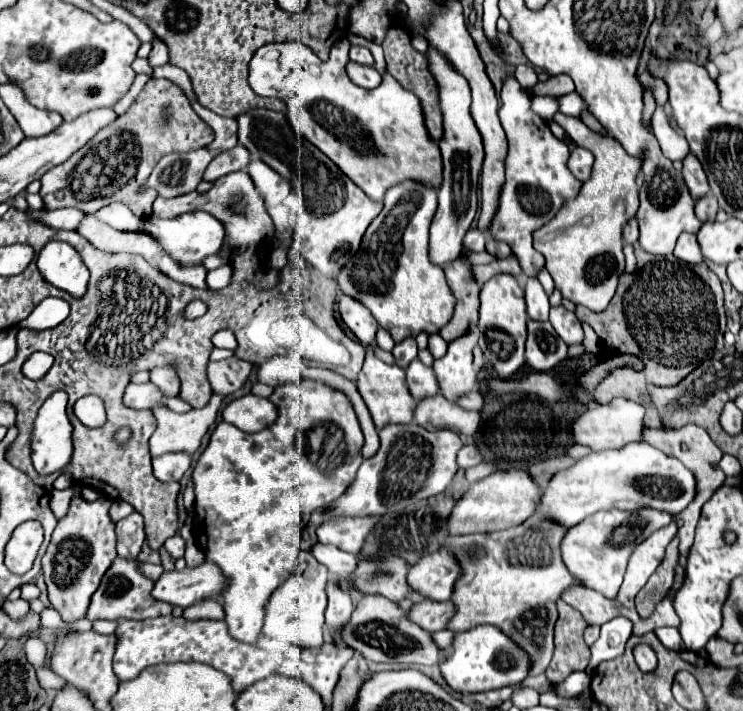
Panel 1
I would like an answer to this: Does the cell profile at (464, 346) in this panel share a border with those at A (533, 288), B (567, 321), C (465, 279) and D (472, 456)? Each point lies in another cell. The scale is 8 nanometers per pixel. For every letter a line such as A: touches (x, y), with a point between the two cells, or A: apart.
A: apart
B: apart
C: touches (462, 334)
D: apart

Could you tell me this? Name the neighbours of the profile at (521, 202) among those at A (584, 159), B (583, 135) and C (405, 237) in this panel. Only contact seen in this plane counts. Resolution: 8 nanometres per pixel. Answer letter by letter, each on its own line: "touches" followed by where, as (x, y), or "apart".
A: touches (571, 171)
B: touches (549, 221)
C: apart

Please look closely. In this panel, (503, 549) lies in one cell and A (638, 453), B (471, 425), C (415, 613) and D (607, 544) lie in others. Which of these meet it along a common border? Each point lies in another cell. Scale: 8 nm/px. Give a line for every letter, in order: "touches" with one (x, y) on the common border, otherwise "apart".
A: touches (550, 520)
B: apart
C: touches (453, 613)
D: touches (563, 561)

